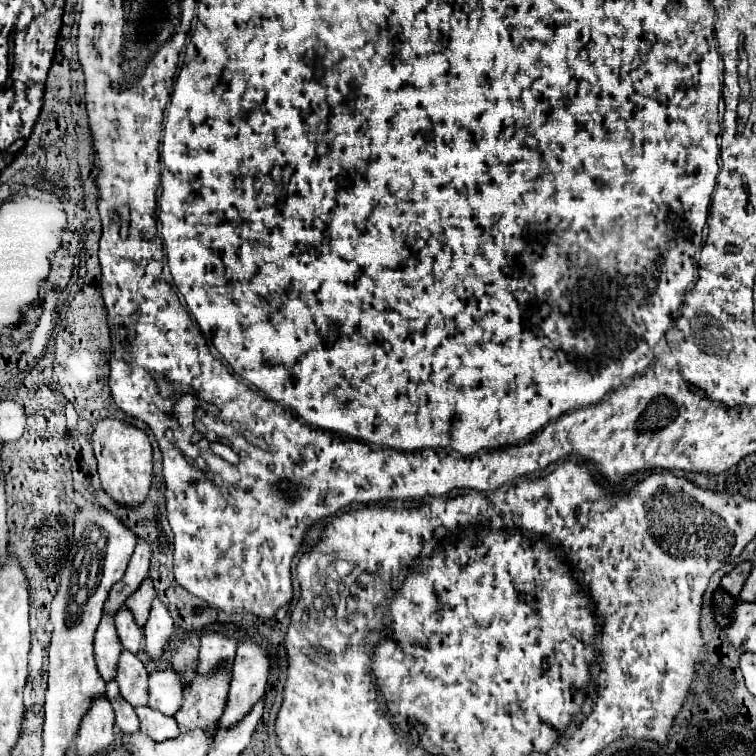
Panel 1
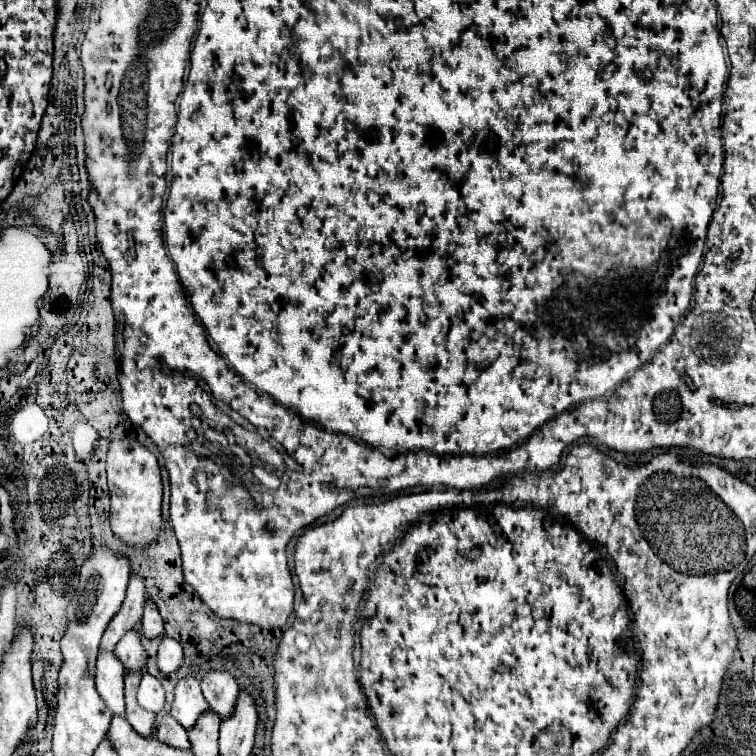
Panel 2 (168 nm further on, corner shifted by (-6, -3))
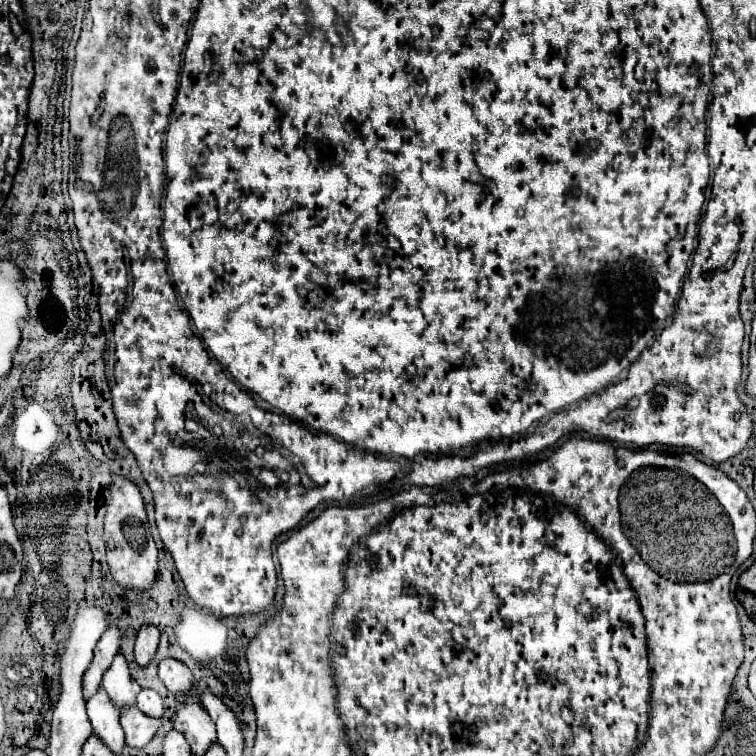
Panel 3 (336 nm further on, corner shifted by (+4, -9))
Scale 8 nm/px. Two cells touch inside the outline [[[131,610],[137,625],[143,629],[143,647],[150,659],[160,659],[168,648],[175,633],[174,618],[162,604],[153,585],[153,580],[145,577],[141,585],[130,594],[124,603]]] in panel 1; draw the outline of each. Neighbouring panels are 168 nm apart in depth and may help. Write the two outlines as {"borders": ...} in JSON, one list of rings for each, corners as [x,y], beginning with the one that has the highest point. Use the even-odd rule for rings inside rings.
{"borders":[[[[145,577],[137,590],[130,594],[124,603],[124,606],[131,610],[138,626],[143,627],[147,623],[154,596],[156,596],[156,591],[153,580]]],[[[157,595],[153,597],[147,623],[142,629],[143,647],[147,655],[150,659],[160,659],[164,650],[171,644],[169,638],[173,640],[175,627],[174,618]]]]}

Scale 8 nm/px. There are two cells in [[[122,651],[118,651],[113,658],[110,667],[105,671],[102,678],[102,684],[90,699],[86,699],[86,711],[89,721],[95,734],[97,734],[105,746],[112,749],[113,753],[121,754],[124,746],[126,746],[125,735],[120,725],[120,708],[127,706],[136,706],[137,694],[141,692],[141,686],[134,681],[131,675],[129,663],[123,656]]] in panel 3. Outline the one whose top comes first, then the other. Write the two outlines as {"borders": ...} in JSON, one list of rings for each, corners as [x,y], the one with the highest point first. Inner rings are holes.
{"borders":[[[[122,651],[116,653],[102,678],[105,692],[118,709],[126,708],[129,705],[136,706],[137,694],[142,689],[139,683],[134,681],[129,663],[123,655]]],[[[103,684],[90,699],[86,699],[86,711],[95,734],[113,753],[121,754],[126,746],[125,735],[120,725],[120,712],[110,701]]]]}

